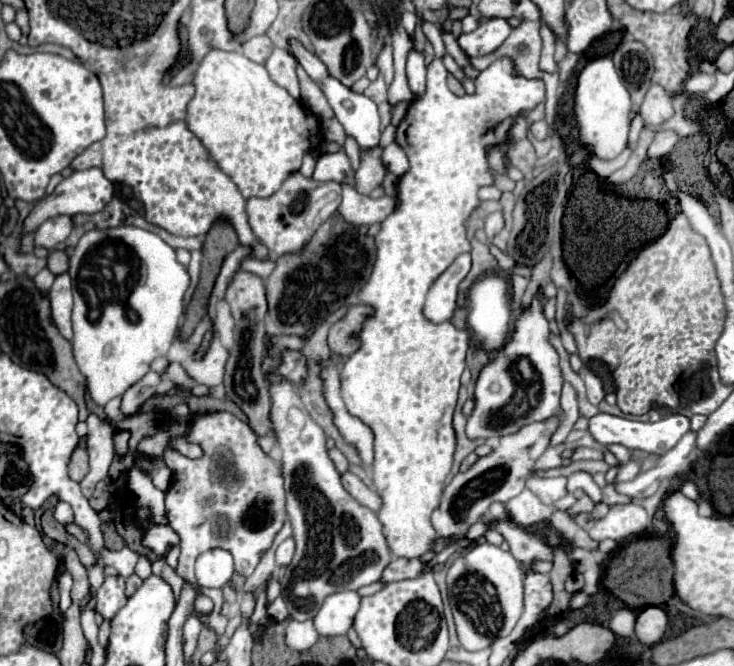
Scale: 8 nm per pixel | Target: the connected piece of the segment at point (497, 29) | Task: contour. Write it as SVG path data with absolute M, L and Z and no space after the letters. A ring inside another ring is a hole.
M492 18L488 22L482 22L472 34L462 34L458 38L460 48L470 56L484 56L494 52L512 32L512 26L506 18Z

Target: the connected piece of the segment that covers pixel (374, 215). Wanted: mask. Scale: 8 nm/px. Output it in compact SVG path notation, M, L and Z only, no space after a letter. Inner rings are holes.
M342 184L342 202L338 212L344 216L344 222L356 226L370 226L382 222L394 210L394 198L370 198L356 192L354 186Z

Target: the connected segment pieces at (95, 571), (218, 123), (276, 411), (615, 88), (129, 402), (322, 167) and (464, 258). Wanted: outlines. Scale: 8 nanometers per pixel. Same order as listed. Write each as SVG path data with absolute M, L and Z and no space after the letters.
M98 560L98 564L96 566L92 566L92 568L88 568L88 576L90 576L90 588L92 588L92 592L96 594L96 590L100 588L100 584L104 582L104 574L102 574L102 560Z
M210 48L198 70L192 76L196 88L186 110L188 130L200 138L202 146L208 150L210 158L218 168L232 178L244 198L268 198L280 188L280 184L302 166L302 158L308 150L318 148L318 122L316 118L292 98L286 88L278 86L262 64L248 60L240 52L226 52L220 48Z
M274 370L266 374L266 380L268 380L268 390L270 390L270 400L272 400L270 422L272 422L276 440L282 448L282 468L284 468L282 474L286 480L284 482L286 508L288 508L288 518L294 530L294 542L296 542L296 554L282 576L282 596L288 604L288 614L294 620L304 622L316 616L318 608L322 606L328 594L342 592L342 590L358 590L360 586L378 582L382 576L382 570L392 560L392 554L382 534L382 524L378 516L370 508L364 508L360 502L356 502L344 490L340 482L340 474L328 456L324 430L306 412L298 396L298 390Z
M596 58L586 64L578 76L576 86L576 118L580 128L580 142L590 146L596 158L616 158L626 142L630 130L630 92L624 88L610 58Z
M148 372L142 380L138 380L134 386L130 386L124 396L122 396L122 414L124 416L134 416L138 414L140 406L156 394L156 386L160 384L160 376L156 372Z
M336 152L336 154L324 154L318 158L316 162L316 170L314 170L314 180L334 180L334 182L344 182L346 176L350 174L352 166L350 160L344 152Z
M460 254L454 264L434 282L434 286L428 292L424 314L432 322L444 322L450 320L456 308L456 296L458 296L458 284L466 278L466 274L472 268L470 254Z

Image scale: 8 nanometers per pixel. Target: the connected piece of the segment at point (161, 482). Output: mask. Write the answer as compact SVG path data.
M164 466L162 470L158 470L154 476L152 476L152 482L154 482L154 486L156 488L160 488L160 490L168 490L168 486L170 486L170 478L172 478L172 472Z

